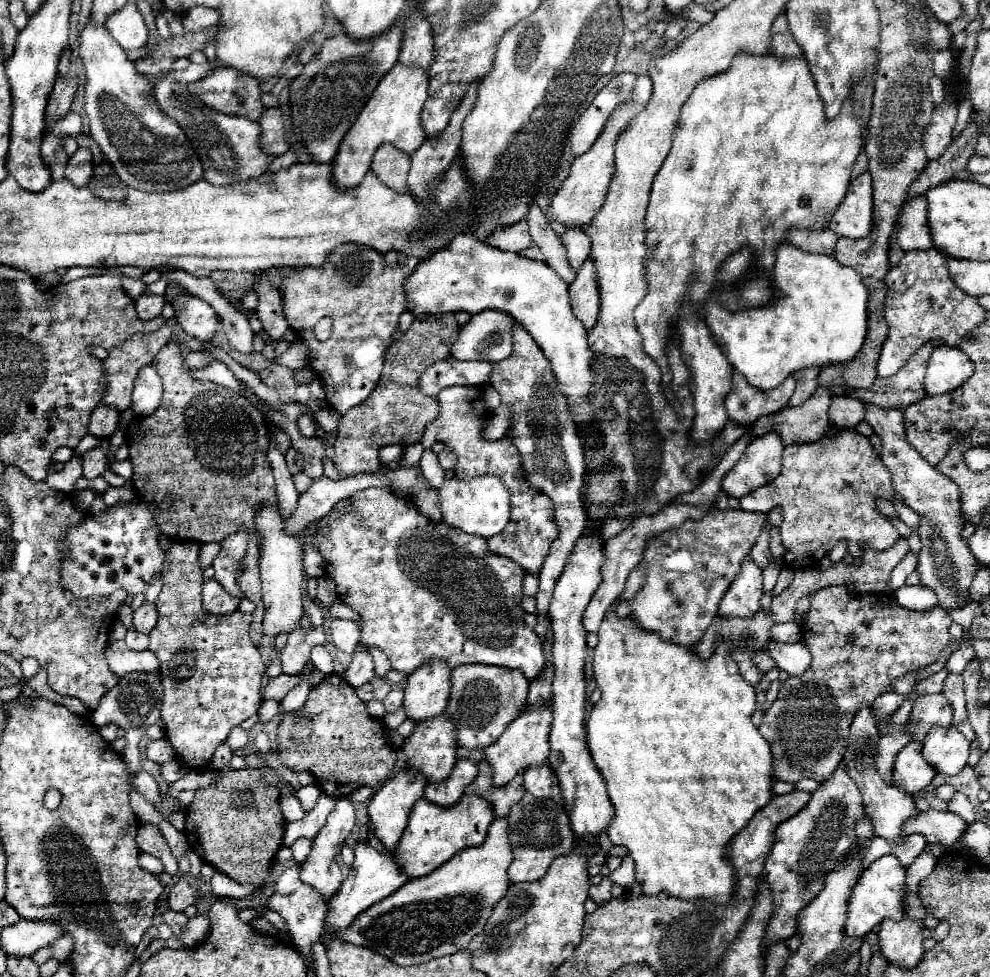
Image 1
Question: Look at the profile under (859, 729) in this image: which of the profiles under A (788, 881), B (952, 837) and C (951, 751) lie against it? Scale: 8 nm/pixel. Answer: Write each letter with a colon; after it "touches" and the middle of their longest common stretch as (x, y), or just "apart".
A: touches (856, 785)
B: touches (905, 821)
C: apart

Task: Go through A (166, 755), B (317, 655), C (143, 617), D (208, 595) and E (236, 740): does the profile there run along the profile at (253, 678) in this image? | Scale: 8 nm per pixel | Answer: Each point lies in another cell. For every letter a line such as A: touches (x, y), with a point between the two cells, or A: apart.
A: touches (172, 746)
B: apart
C: touches (157, 618)
D: touches (206, 610)
E: touches (229, 732)

